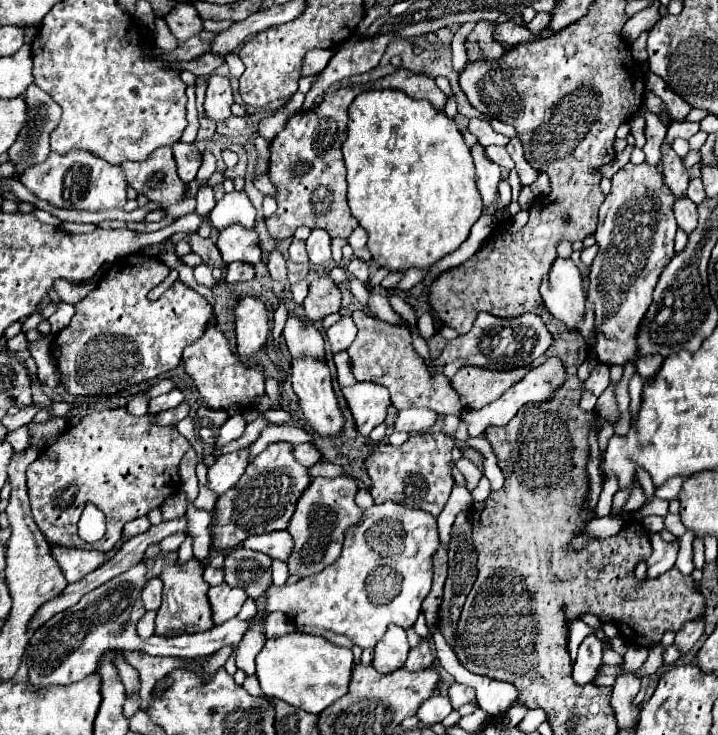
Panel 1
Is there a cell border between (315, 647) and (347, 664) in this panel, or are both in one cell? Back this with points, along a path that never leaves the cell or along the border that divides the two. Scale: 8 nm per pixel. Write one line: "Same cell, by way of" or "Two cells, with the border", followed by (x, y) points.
Same cell, by way of (332, 654)

